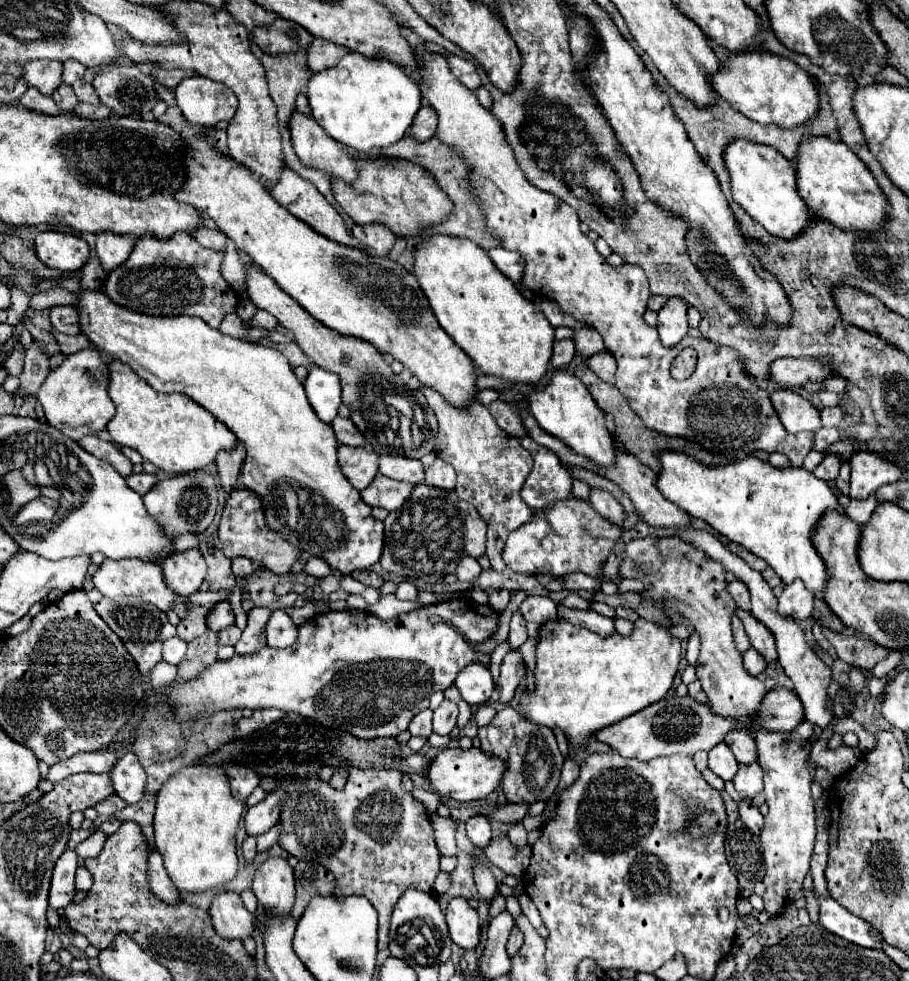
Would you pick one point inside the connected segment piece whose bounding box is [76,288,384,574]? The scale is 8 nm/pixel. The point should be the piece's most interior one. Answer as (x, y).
(291, 463)

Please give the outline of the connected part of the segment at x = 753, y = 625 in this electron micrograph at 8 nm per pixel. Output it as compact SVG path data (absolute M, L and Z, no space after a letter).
M736 608L736 616L742 620L744 628L746 628L746 634L750 638L750 644L768 660L768 662L774 662L778 658L776 654L776 644L774 644L774 636L772 632L762 624L758 622L750 612L742 610L742 608Z

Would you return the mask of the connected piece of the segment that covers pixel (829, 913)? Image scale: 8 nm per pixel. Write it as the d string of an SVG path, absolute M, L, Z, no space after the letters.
M814 888L814 896L820 906L820 926L824 926L826 930L832 930L832 934L852 944L858 944L862 948L882 950L882 944L870 934L870 926L862 918L850 914L846 908L842 908L832 898L820 896L816 888Z

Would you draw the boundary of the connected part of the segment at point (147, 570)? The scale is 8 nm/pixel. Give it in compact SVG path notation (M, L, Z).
M138 558L104 560L98 566L98 570L92 574L92 582L94 582L94 588L98 592L102 592L104 596L108 596L108 598L138 596L138 598L144 598L146 602L154 604L160 610L172 610L172 604L174 604L174 598L176 598L176 594L172 594L172 590L168 590L168 586L164 586L162 568L158 564L140 562Z

